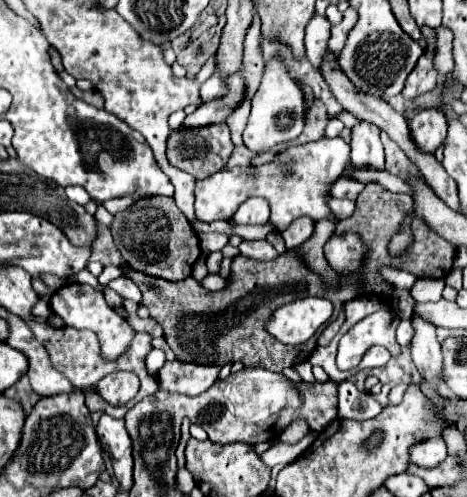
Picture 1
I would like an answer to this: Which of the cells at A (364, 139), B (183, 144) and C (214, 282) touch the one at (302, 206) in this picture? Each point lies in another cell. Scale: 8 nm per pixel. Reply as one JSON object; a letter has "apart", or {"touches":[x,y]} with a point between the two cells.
{"A":{"touches":[349,152]},"B":{"touches":[212,174]},"C":"apart"}

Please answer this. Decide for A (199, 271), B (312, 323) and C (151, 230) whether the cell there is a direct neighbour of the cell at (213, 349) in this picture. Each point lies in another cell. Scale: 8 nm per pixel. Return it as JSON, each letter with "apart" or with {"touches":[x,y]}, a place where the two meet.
{"A":{"touches":[195,279]},"B":{"touches":[283,305]},"C":{"touches":[147,273]}}

